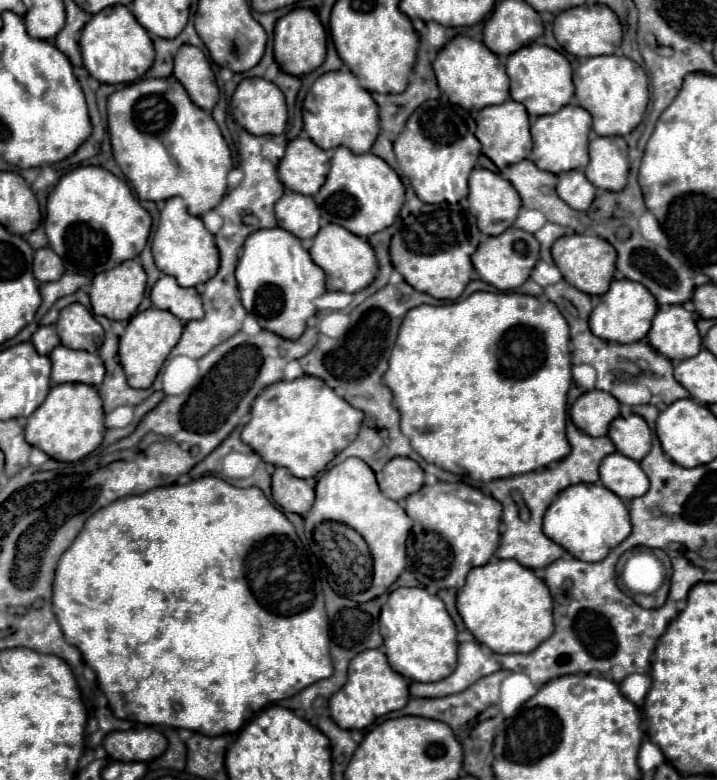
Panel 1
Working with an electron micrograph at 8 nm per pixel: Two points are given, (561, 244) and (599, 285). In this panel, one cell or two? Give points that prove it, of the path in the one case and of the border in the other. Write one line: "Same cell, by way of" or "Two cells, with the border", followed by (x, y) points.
Same cell, by way of (557, 258), (587, 286)

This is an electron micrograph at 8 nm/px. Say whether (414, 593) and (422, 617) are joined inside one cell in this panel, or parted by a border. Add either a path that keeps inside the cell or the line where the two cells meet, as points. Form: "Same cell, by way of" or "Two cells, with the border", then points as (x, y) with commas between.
Same cell, by way of (426, 597)

